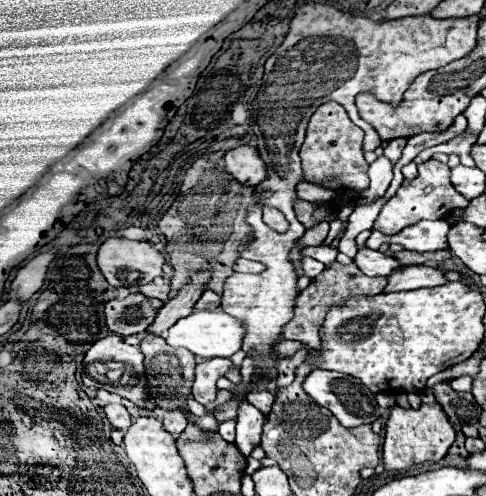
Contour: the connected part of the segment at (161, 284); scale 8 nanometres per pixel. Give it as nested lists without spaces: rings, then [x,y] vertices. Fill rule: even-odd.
[[[156,278],[154,282],[150,282],[150,284],[144,284],[144,286],[140,286],[140,292],[144,294],[144,296],[148,296],[148,298],[158,298],[158,300],[162,300],[162,302],[166,302],[170,296],[170,286],[164,282],[164,278]]]

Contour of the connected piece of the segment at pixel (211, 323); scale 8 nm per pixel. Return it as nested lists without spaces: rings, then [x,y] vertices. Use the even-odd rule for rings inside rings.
[[[194,310],[190,316],[186,316],[184,320],[178,320],[168,330],[166,342],[172,348],[186,348],[194,356],[198,356],[202,360],[210,360],[210,358],[230,358],[230,356],[234,356],[242,348],[244,336],[246,336],[244,324],[240,320],[228,316],[226,312],[222,312],[222,310],[206,310],[206,312]]]

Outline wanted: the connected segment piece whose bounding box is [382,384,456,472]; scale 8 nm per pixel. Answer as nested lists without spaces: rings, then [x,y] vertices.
[[[432,384],[428,390],[422,394],[422,406],[418,410],[404,410],[400,406],[394,406],[390,410],[388,422],[386,422],[386,434],[384,434],[384,468],[388,472],[398,472],[398,470],[408,470],[414,464],[424,464],[424,462],[438,462],[446,456],[448,448],[452,446],[456,434],[452,424],[444,420],[444,410],[436,402],[432,394]]]

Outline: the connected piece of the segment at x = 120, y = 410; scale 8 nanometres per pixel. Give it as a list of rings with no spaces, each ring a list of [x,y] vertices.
[[[108,404],[104,412],[116,430],[128,430],[128,426],[132,424],[132,418],[122,404]]]

